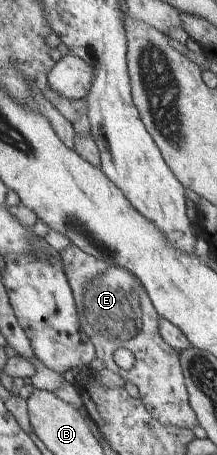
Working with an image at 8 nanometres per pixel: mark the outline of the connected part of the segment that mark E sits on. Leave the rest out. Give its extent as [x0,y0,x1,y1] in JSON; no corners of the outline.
[59,245,199,429]

